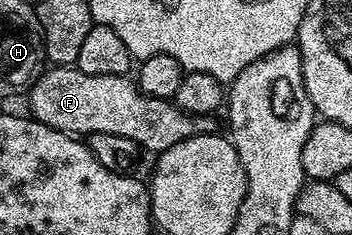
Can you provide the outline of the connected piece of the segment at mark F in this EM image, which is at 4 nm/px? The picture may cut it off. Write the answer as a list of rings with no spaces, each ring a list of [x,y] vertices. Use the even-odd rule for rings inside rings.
[[[55,65],[44,70],[31,84],[30,118],[76,137],[93,133],[117,133],[129,137],[144,152],[158,153],[196,133],[216,130],[215,119],[186,115],[169,99],[149,97],[127,75],[81,73],[74,65]],[[51,70],[51,71],[50,71]]]

